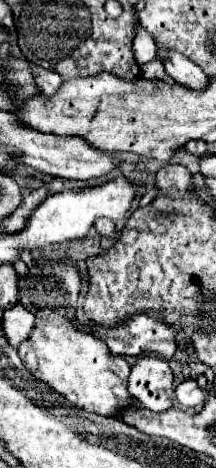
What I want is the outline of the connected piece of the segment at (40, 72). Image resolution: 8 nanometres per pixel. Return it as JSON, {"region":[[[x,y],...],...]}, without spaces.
{"region":[[[32,66],[32,72],[34,72],[34,78],[36,78],[36,84],[42,88],[42,92],[46,96],[56,94],[58,86],[62,86],[60,74],[56,74],[52,70],[46,70],[46,68],[40,68],[40,66]]]}

